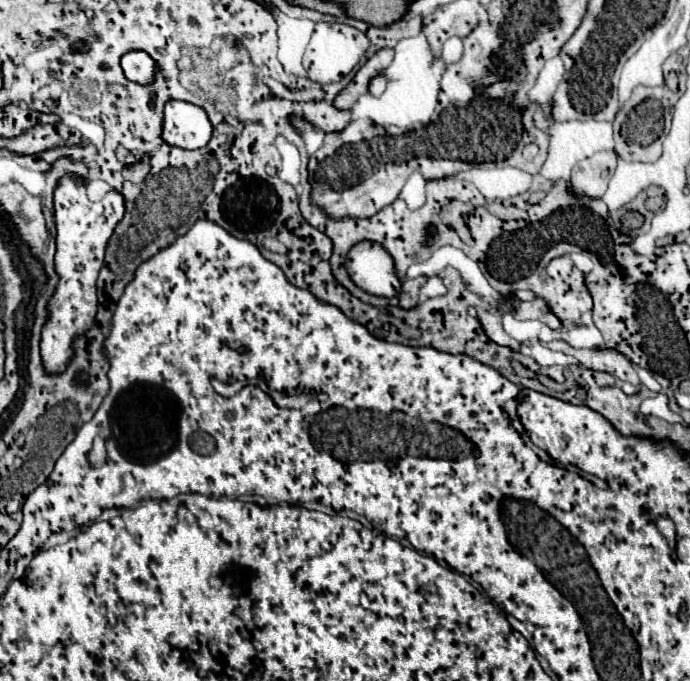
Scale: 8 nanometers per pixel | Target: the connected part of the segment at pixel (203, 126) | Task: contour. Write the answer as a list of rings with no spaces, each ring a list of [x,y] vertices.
[[[171,100],[165,104],[165,120],[161,138],[169,146],[187,150],[203,148],[211,140],[213,126],[207,112],[191,102]]]

